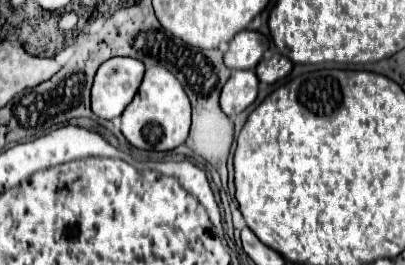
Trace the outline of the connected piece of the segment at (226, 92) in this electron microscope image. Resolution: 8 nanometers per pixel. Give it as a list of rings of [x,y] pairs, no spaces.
[[[232,71],[230,81],[222,87],[220,109],[232,119],[254,103],[258,95],[258,77],[254,71]]]

